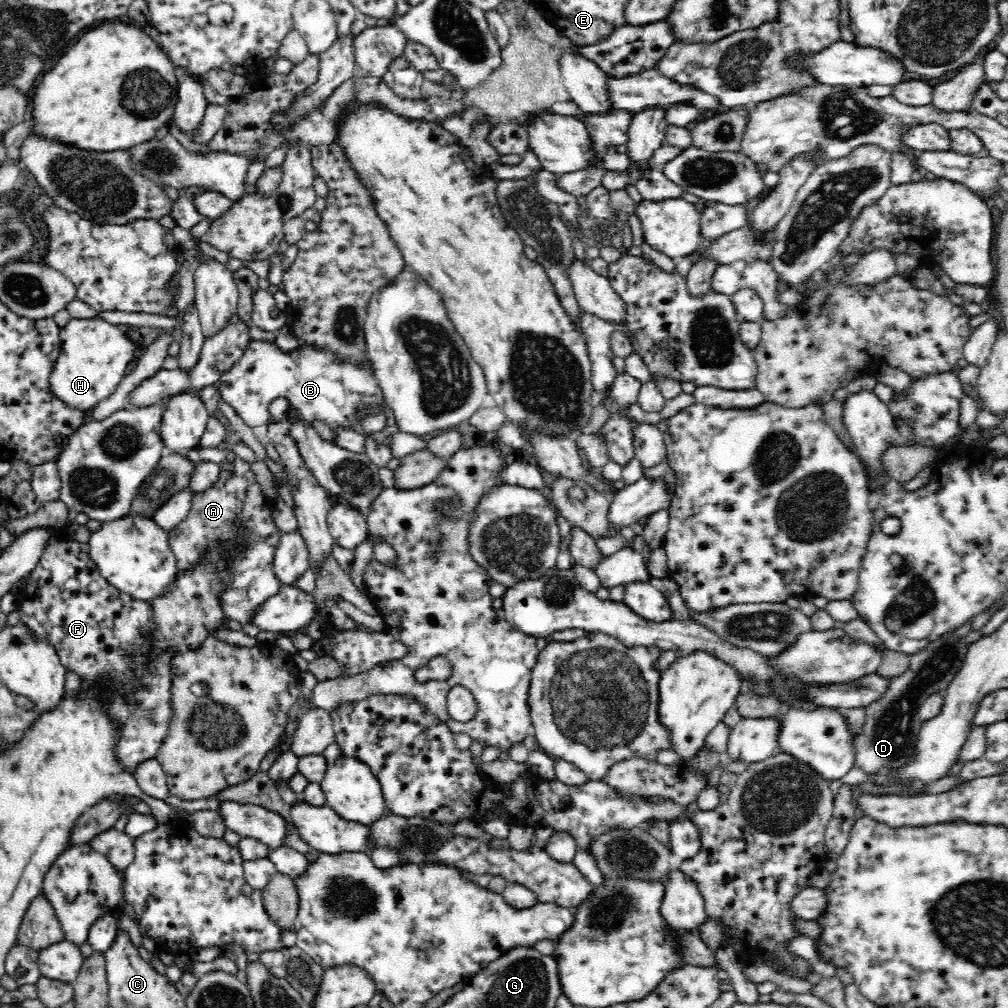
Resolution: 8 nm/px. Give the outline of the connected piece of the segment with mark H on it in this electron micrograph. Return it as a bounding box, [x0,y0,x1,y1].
[51,315,139,412]

